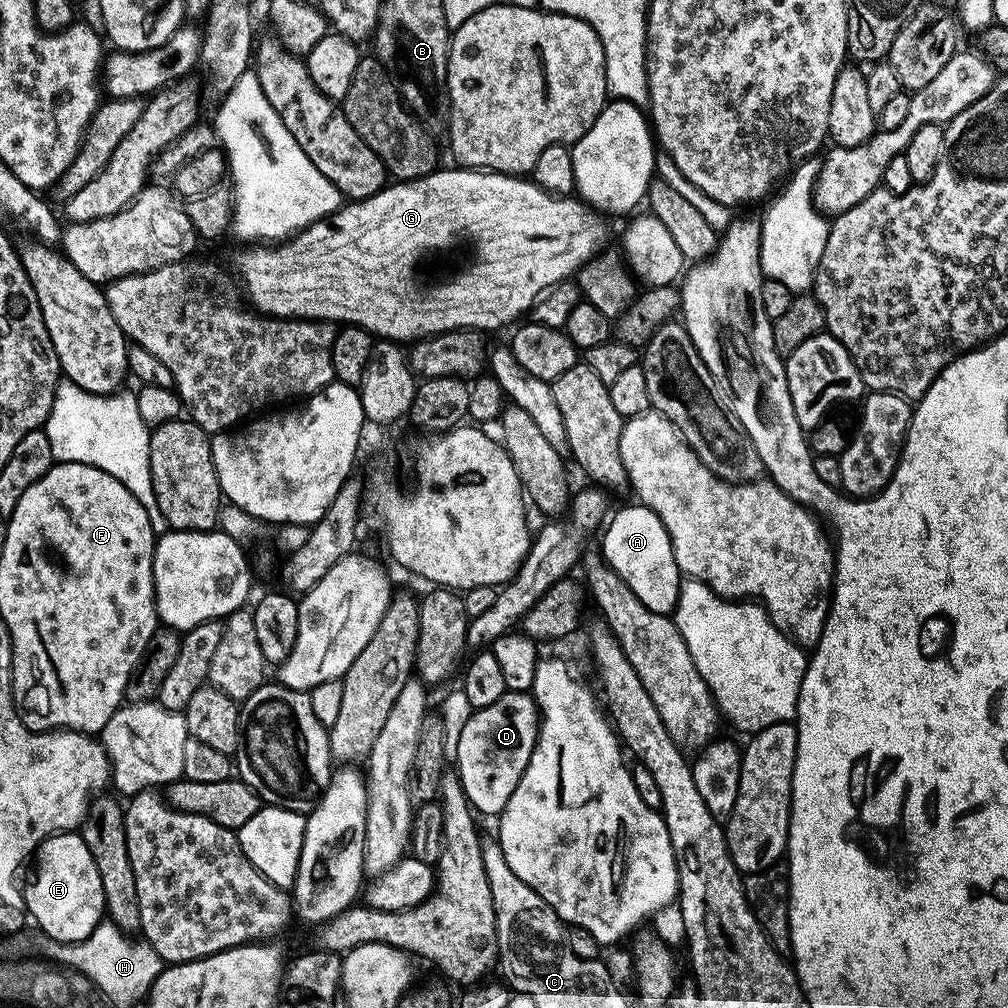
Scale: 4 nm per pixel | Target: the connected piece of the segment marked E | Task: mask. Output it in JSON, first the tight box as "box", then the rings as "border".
{"box":[23,831,105,944],"border":[[[79,831],[56,832],[53,836],[46,837],[34,853],[36,860],[36,873],[28,885],[23,885],[24,907],[27,915],[41,928],[47,939],[57,940],[59,944],[77,944],[90,934],[105,919],[104,891],[102,890],[102,874],[98,874],[98,866],[94,866],[94,857],[90,849],[81,838]]]}

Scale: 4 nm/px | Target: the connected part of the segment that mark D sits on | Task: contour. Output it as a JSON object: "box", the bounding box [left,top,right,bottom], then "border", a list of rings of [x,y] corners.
{"box":[454,691,540,814],"border":[[[506,691],[498,702],[475,709],[471,715],[461,726],[460,737],[454,740],[455,767],[473,809],[480,814],[499,814],[503,812],[506,802],[510,802],[510,794],[514,794],[514,786],[518,786],[530,762],[530,754],[534,754],[540,733],[540,713],[529,693]]]}

